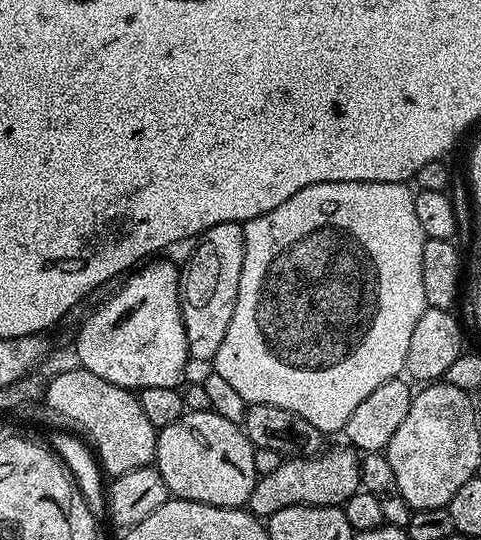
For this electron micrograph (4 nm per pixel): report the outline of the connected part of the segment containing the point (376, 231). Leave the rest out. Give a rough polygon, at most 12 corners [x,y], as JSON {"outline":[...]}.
{"outline":[[407,184],[243,222],[214,371],[325,435],[428,305]]}

